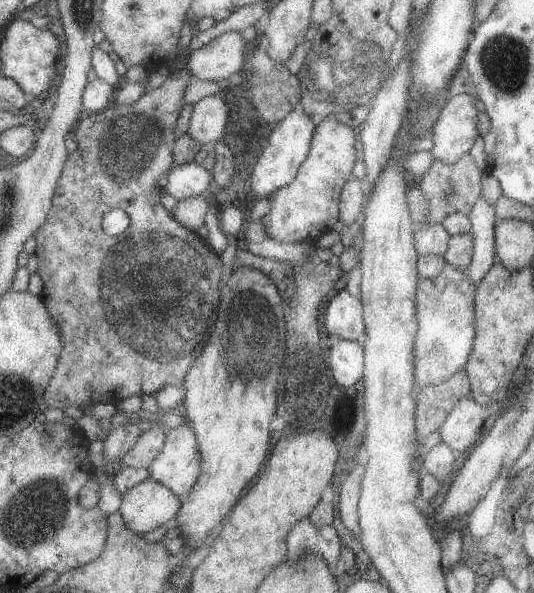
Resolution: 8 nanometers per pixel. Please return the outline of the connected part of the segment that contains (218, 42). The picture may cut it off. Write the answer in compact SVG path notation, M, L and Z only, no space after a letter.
M225 32L211 40L207 46L199 50L191 50L185 60L183 60L183 70L189 72L191 80L201 80L201 82L223 82L223 80L233 80L235 74L245 66L245 50L247 42L239 32Z

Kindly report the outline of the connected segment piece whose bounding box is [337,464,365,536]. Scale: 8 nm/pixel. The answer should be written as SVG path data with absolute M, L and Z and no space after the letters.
M357 464L349 476L341 482L341 490L337 492L337 508L341 522L347 530L351 530L355 536L359 534L359 518L357 518L357 504L359 504L359 494L361 494L361 476L363 476L365 466Z

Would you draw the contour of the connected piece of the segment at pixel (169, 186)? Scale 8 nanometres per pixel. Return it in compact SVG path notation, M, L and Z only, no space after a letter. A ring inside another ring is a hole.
M189 162L183 166L173 164L173 168L167 170L165 180L167 180L167 184L165 184L165 188L161 188L161 192L169 194L177 200L203 196L205 192L213 190L211 174L195 162Z

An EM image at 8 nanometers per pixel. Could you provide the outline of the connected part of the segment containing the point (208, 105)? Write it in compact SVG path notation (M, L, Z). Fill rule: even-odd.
M205 96L193 104L187 136L199 142L199 146L223 142L227 122L229 122L229 108L223 96Z

